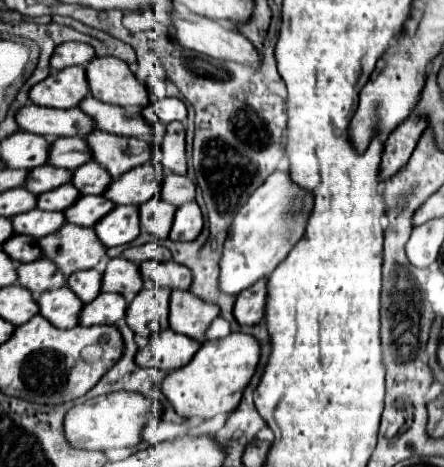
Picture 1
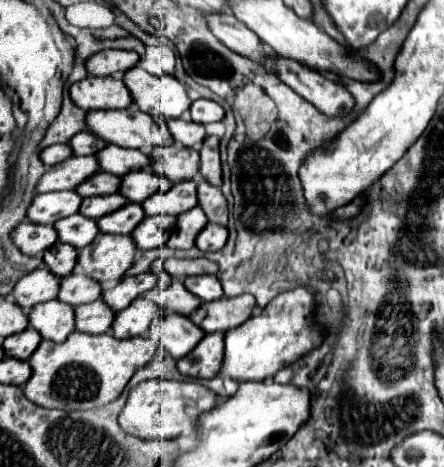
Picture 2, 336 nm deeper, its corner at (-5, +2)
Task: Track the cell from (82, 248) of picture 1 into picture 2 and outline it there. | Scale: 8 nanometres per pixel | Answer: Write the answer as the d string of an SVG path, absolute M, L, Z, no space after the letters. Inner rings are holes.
M100 233L92 245L86 245L78 251L78 265L92 279L120 281L124 273L134 265L136 243L130 235L106 235Z

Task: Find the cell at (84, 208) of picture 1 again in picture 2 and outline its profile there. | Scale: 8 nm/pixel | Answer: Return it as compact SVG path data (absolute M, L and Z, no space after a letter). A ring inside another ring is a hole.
M128 203L122 209L104 215L98 219L98 227L102 233L112 233L112 235L130 235L134 227L144 219L144 209L142 205Z

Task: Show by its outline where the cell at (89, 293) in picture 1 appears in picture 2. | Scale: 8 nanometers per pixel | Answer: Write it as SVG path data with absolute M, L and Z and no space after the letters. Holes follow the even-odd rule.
M142 273L142 275L134 275L134 277L126 277L122 279L114 289L104 291L104 301L106 305L110 305L114 311L122 311L126 309L134 299L138 299L140 295L144 295L146 291L154 289L160 285L158 275L154 273Z

